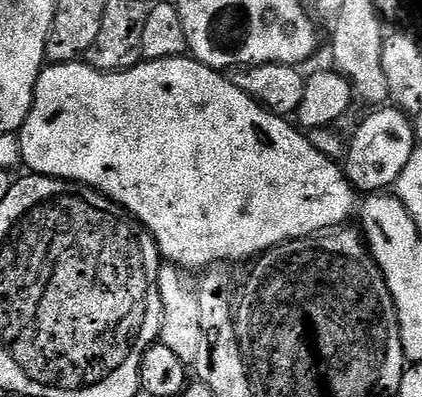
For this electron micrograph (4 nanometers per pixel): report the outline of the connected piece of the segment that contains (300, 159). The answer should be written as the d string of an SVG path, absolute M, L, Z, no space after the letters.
M193 56L151 62L143 60L130 70L121 70L115 74L105 74L103 70L96 70L85 60L47 65L38 76L38 83L34 89L34 107L28 112L18 139L27 171L47 174L50 178L63 178L65 182L81 182L83 186L90 186L108 196L113 202L123 206L133 218L137 218L138 223L154 237L158 253L167 263L186 272L203 272L218 262L236 264L245 258L254 260L282 242L309 238L312 234L341 227L349 223L346 221L353 216L354 209L358 206L357 200L354 199L356 191L346 178L345 169L335 159L321 154L293 121L266 110L259 102L240 92L240 88L236 88L236 84L232 84L223 71L205 66Z

